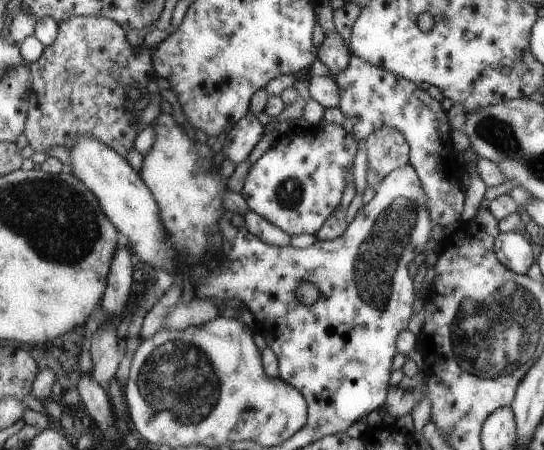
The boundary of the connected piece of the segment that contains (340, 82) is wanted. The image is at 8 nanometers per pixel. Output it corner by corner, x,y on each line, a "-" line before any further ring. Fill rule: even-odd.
352,54
346,69
337,73
334,79
339,87
338,110
342,117
353,119
353,138
357,142
365,140
381,127
397,129
408,146
408,165
419,177
427,197
425,207
429,211
429,219
442,227
460,222
465,199
460,186
464,168
451,151
451,127
445,111
441,113
441,103
432,99
426,91
421,91
415,83
372,67

